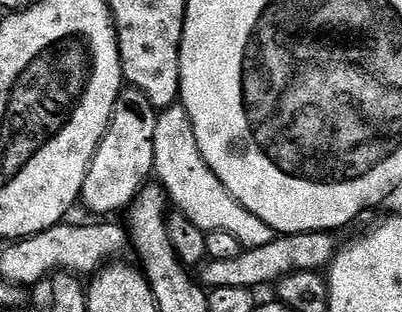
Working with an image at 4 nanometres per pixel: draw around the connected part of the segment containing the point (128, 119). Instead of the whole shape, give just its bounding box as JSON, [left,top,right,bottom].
[79,88,158,216]

